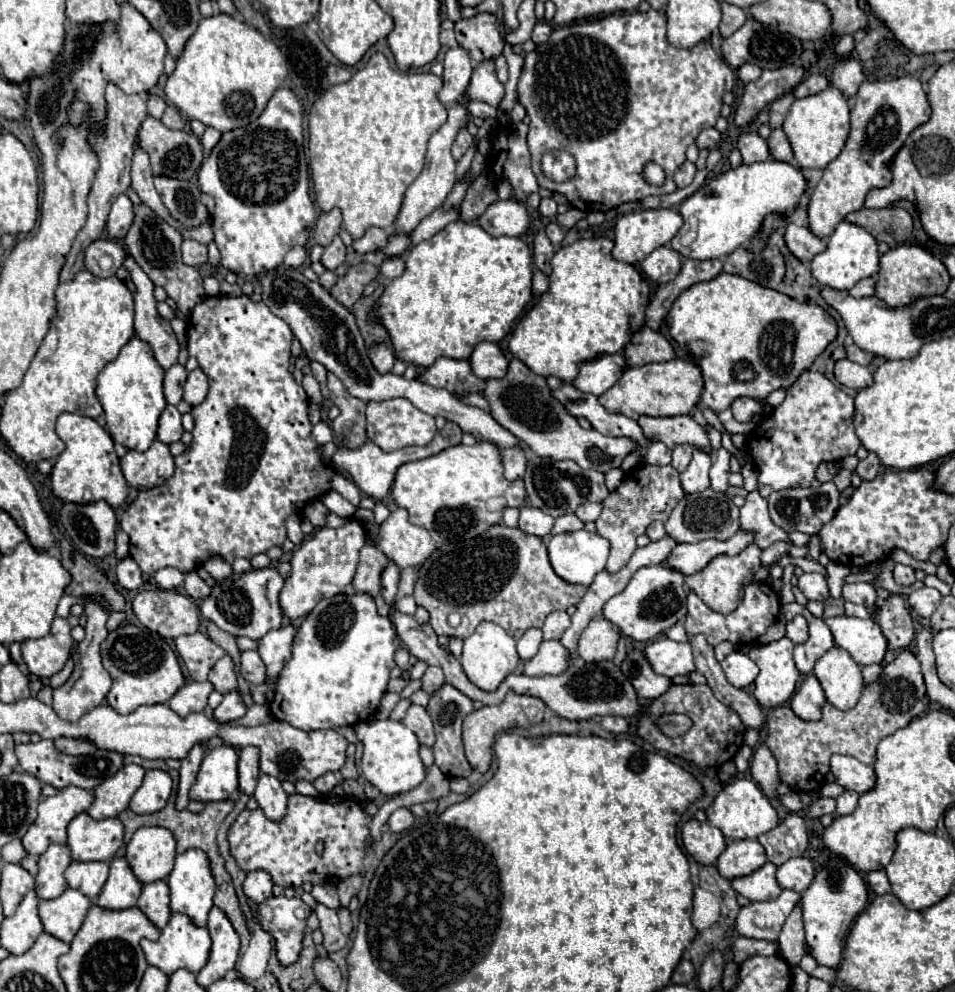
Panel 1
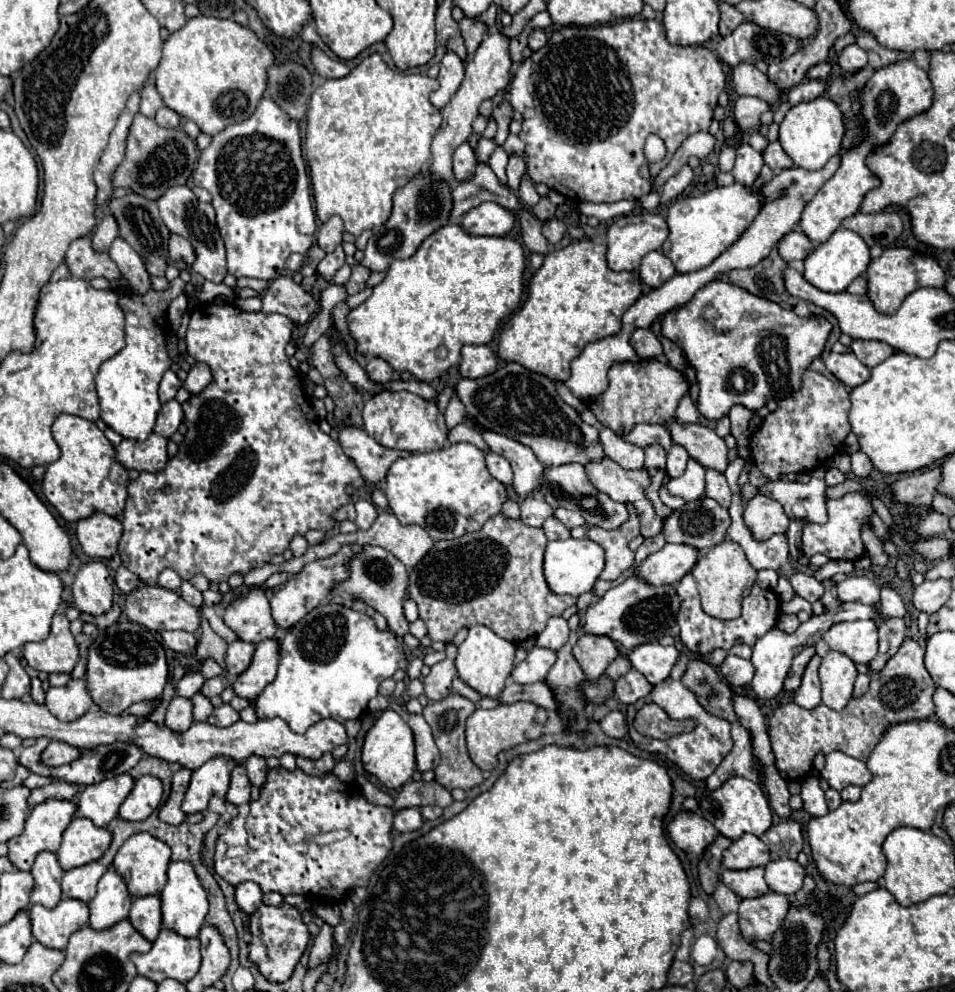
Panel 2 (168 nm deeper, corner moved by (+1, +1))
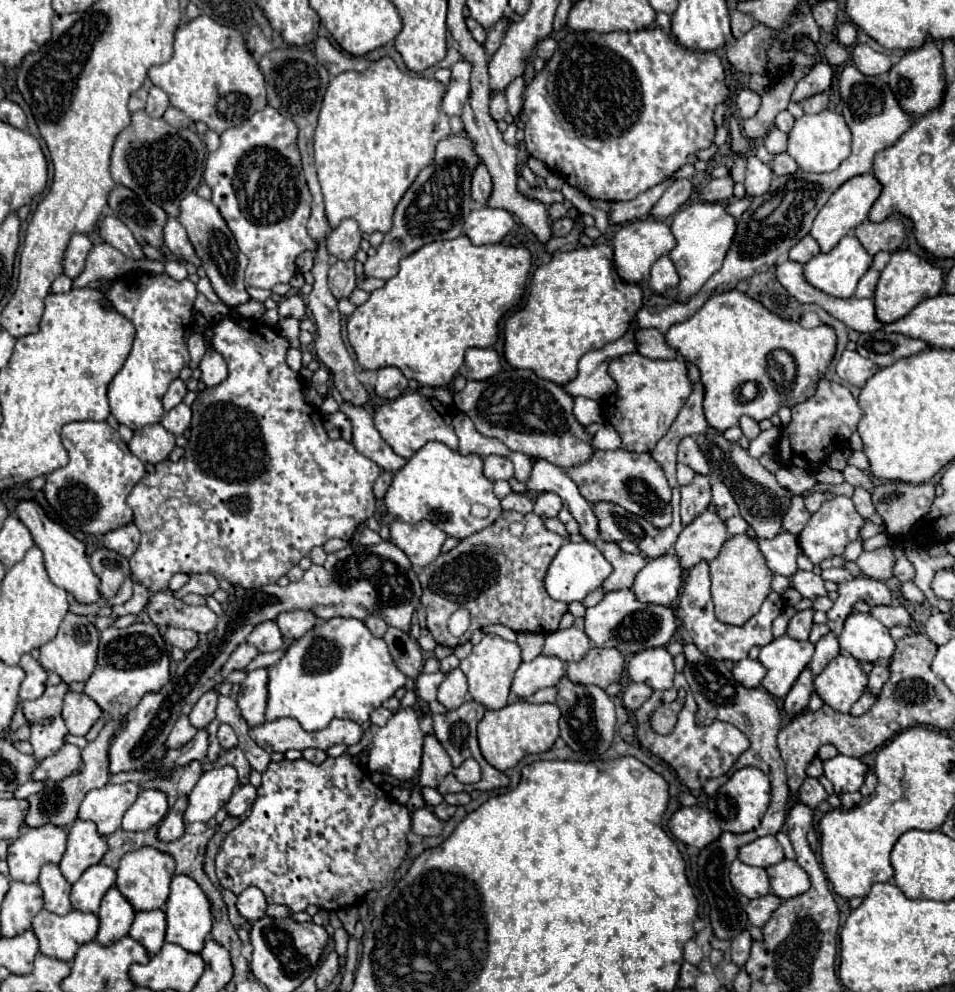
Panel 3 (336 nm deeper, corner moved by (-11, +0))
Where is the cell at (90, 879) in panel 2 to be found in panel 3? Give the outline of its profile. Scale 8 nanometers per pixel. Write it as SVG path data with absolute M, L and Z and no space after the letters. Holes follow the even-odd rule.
M95 864L83 872L83 876L73 884L71 904L73 910L97 914L99 902L105 892L115 886L115 870L105 864Z

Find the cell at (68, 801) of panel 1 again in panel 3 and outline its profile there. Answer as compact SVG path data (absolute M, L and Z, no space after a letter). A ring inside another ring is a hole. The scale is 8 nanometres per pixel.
M25 828L19 838L9 844L9 878L15 882L37 882L43 864L59 864L65 852L65 828Z

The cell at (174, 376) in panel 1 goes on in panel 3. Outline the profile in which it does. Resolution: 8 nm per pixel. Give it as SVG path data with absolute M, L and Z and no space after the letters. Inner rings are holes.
M177 378L177 380L173 380L171 382L171 386L167 388L167 392L165 392L165 396L163 396L163 410L165 412L169 412L171 408L175 408L179 402L183 402L183 398L185 398L185 394L187 394L187 386L185 386L185 382L181 380L181 378Z

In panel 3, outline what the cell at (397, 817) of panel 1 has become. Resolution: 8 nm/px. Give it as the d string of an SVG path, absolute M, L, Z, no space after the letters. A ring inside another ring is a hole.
M419 808L413 814L413 832L419 836L439 836L443 830L443 822L427 808Z

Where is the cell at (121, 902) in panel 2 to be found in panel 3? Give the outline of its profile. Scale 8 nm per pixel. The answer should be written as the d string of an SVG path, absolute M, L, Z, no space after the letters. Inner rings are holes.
M113 886L101 900L101 908L99 908L99 934L97 934L97 942L101 946L109 946L117 940L121 940L123 936L127 936L133 918L135 918L135 910L133 906L123 898L123 894Z

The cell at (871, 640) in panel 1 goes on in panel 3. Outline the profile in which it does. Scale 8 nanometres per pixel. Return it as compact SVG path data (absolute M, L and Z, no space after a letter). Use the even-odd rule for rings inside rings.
M851 612L839 636L841 648L859 662L889 660L895 652L895 642L879 620L865 612Z

